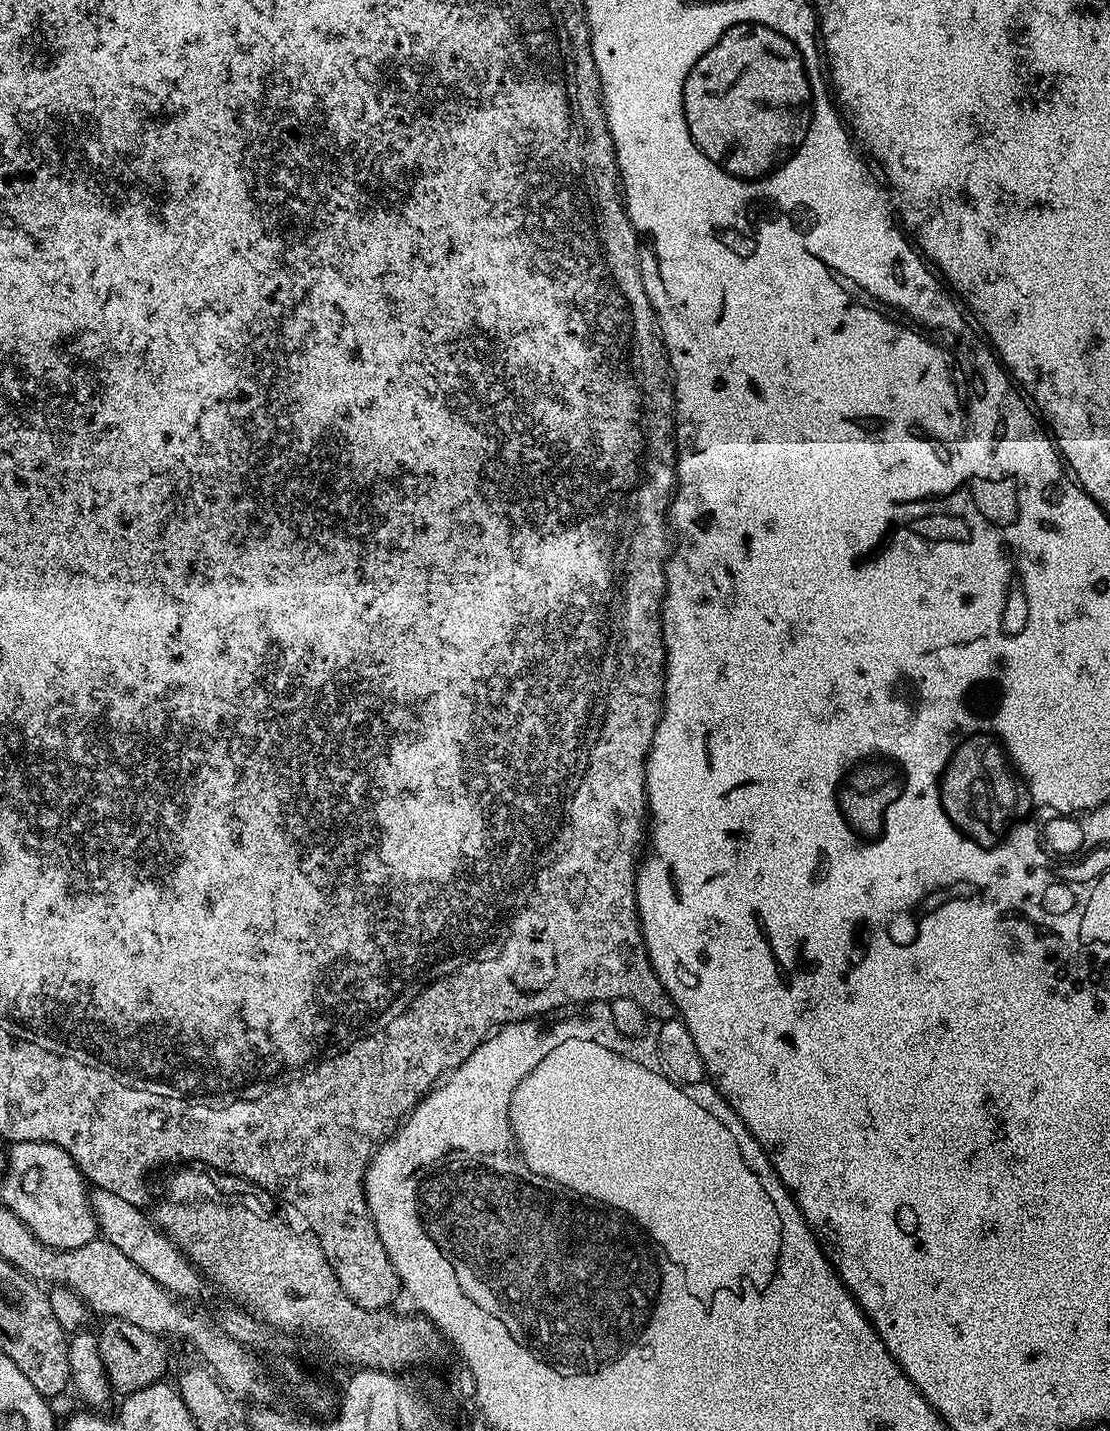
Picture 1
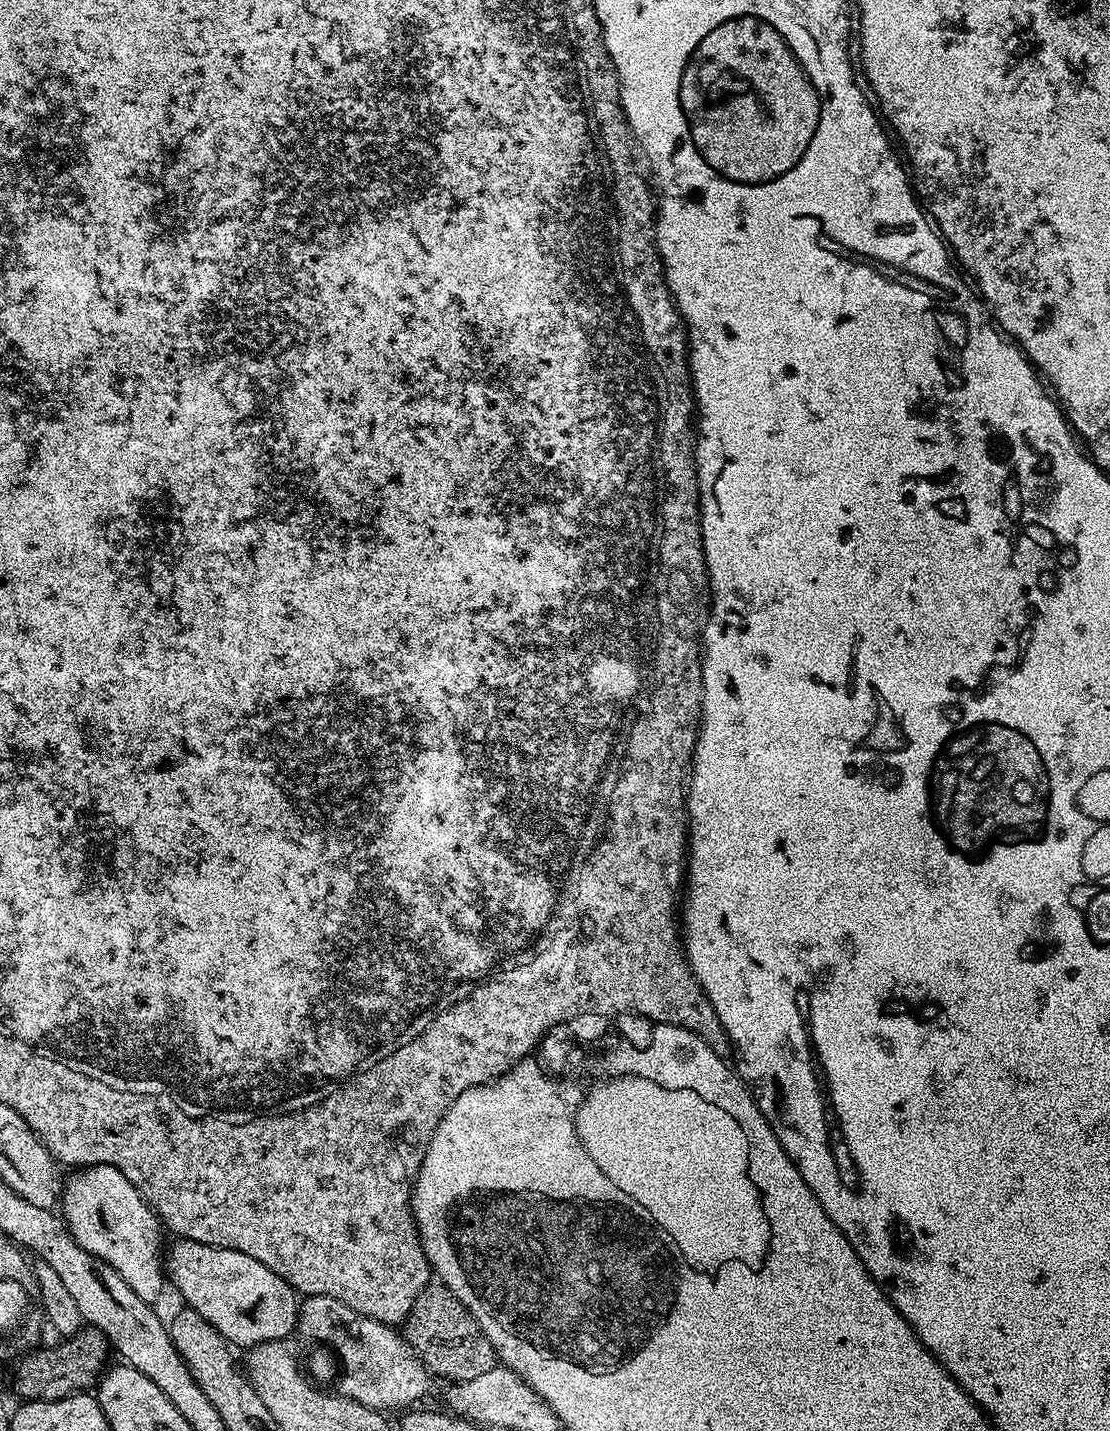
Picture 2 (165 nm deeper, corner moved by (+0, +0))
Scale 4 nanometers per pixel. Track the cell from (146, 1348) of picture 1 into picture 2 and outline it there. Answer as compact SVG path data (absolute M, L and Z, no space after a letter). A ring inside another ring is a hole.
M91 1326L81 1327L79 1332L67 1337L57 1348L37 1347L15 1361L16 1369L12 1372L12 1388L21 1397L21 1401L29 1400L61 1400L78 1392L91 1389L99 1381L106 1365L109 1363L110 1345L108 1339L102 1334L102 1330Z

